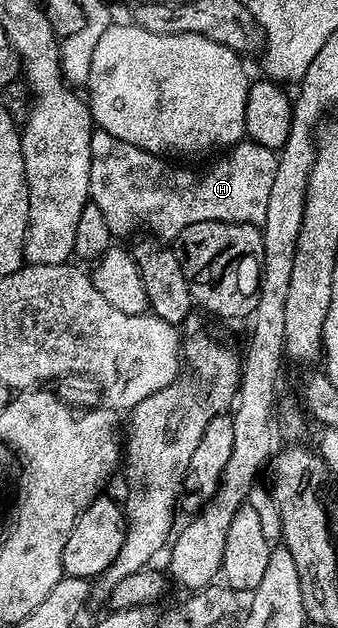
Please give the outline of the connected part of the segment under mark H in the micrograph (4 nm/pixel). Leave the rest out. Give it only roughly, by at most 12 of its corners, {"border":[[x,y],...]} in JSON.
{"border":[[95,130],[90,203],[114,238],[261,226],[278,152],[199,172]]}

